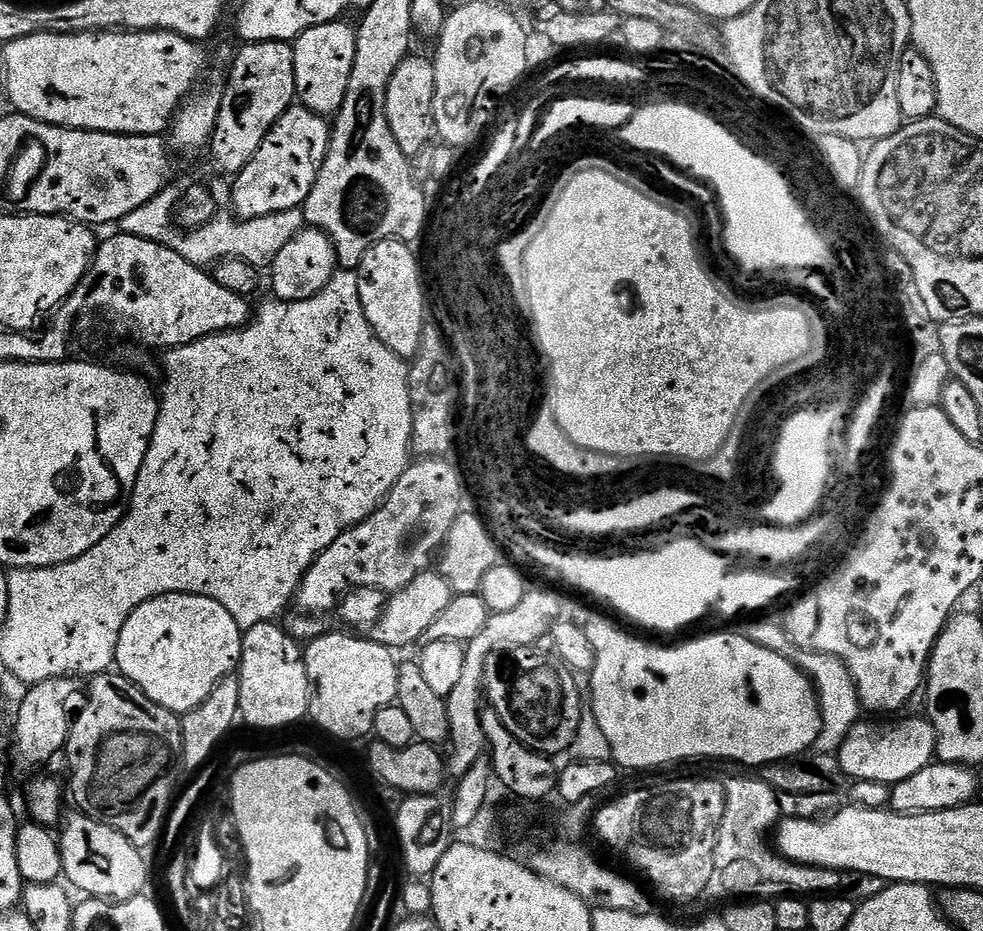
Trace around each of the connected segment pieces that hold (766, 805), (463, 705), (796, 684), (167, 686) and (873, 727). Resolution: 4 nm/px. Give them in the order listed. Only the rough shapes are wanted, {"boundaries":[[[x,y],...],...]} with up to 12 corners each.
{"boundaries":[[[757,777],[723,781],[727,804],[701,901],[764,884],[839,891],[843,873],[793,864],[766,840],[778,793]],[[525,591],[467,641],[446,698],[446,768],[465,776],[485,751],[486,658],[532,646],[560,612],[552,592]],[[583,625],[621,769],[815,745],[811,680],[738,634]],[[185,592],[118,634],[119,675],[177,714],[237,671],[244,632]],[[925,717],[858,722],[836,754],[852,780],[894,785],[935,757]]]}

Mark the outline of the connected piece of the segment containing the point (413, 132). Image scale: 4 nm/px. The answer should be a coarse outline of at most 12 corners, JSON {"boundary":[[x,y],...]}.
{"boundary":[[410,54],[386,90],[394,142],[410,158],[434,140],[435,66]]}

